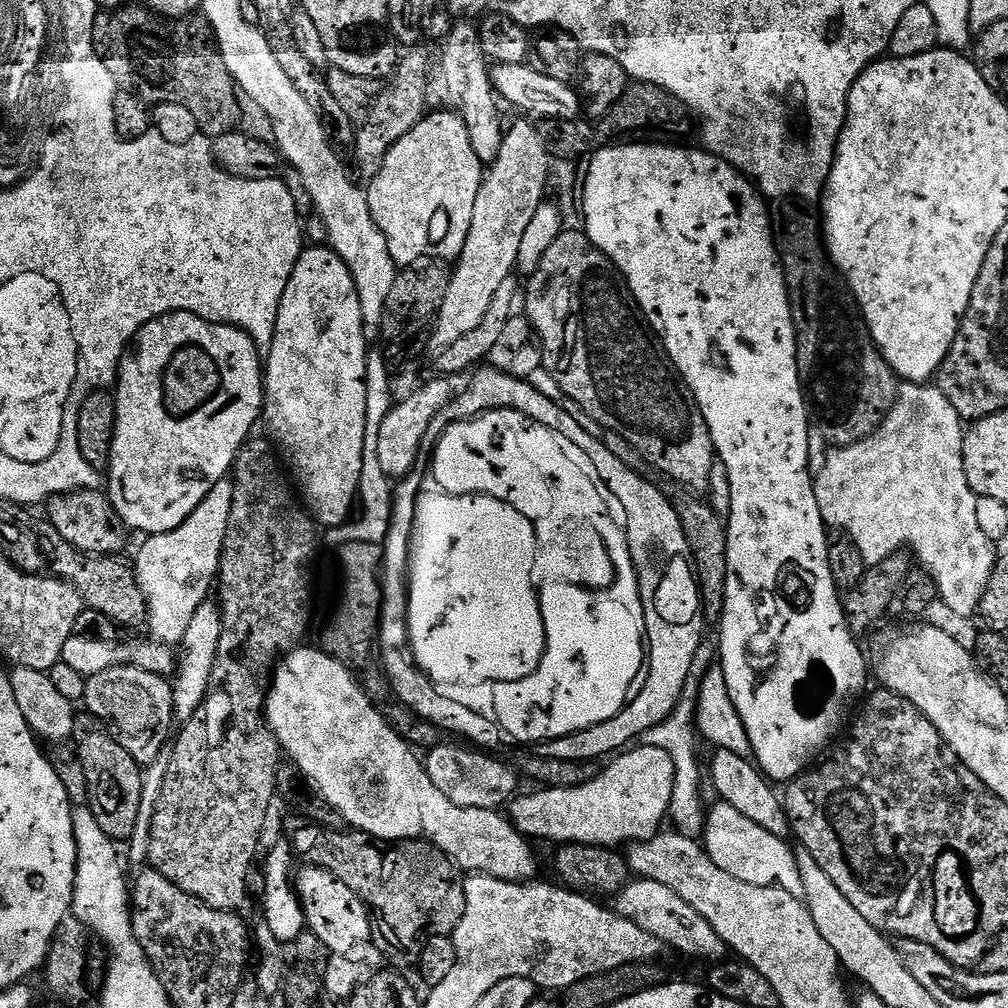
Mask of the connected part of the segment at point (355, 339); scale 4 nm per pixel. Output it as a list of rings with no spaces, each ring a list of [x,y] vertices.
[[[305,247],[294,266],[294,274],[290,274],[286,294],[282,294],[274,342],[266,352],[262,420],[263,423],[268,423],[267,435],[271,443],[281,453],[284,451],[288,455],[288,460],[296,471],[295,483],[298,488],[300,483],[299,491],[302,493],[303,503],[313,521],[325,529],[330,529],[341,528],[343,524],[349,523],[358,504],[366,438],[364,379],[368,376],[370,345],[364,337],[366,325],[362,318],[362,306],[358,302],[358,290],[354,286],[352,271],[331,247],[323,247]]]

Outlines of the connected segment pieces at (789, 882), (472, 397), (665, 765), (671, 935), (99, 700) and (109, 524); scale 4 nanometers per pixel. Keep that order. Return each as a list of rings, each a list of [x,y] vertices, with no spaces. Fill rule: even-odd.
[[[723,802],[709,807],[704,821],[702,847],[710,854],[714,866],[722,866],[726,874],[734,874],[738,882],[746,882],[750,886],[766,886],[781,888],[786,894],[803,897],[802,874],[798,874],[798,862],[795,851],[788,849],[787,839],[770,834],[770,830],[762,830],[758,822],[750,822],[746,814],[734,810],[734,806]]]
[[[480,366],[471,373],[472,381],[465,386],[464,389],[457,391],[452,397],[452,401],[444,406],[442,410],[438,410],[438,414],[434,414],[434,422],[430,422],[430,430],[428,434],[440,434],[448,428],[448,423],[452,420],[460,419],[462,416],[470,416],[474,412],[479,412],[481,408],[492,407],[494,410],[514,410],[523,416],[529,416],[534,422],[550,426],[556,416],[560,416],[564,412],[564,404],[546,398],[538,390],[534,390],[534,386],[529,384],[527,380],[519,380],[510,374],[501,372],[499,368],[491,366]]]
[[[632,746],[605,764],[608,765],[585,784],[573,788],[544,786],[532,790],[536,792],[529,796],[517,795],[510,804],[510,819],[521,836],[533,841],[553,840],[556,846],[592,844],[610,849],[620,846],[616,844],[631,846],[657,836],[674,790],[674,762],[670,762],[670,754],[654,746]]]
[[[633,879],[626,887],[614,897],[614,910],[622,918],[634,922],[636,926],[642,926],[646,934],[654,934],[654,938],[660,940],[661,945],[673,948],[684,956],[693,956],[696,960],[708,960],[707,962],[720,962],[729,955],[730,950],[718,938],[718,930],[694,910],[694,906],[686,906],[683,898],[678,898],[670,886],[662,886],[662,882],[653,880]]]
[[[133,664],[107,668],[102,674],[87,677],[87,682],[83,707],[88,707],[85,709],[106,725],[118,746],[134,757],[137,764],[147,766],[154,763],[158,754],[169,747],[174,736],[172,724],[177,723],[171,683],[161,673],[147,672]]]
[[[87,488],[81,492],[63,492],[61,496],[53,496],[51,500],[47,501],[47,508],[47,523],[52,524],[54,530],[58,530],[58,534],[62,534],[62,538],[66,538],[66,542],[70,542],[70,546],[74,546],[77,552],[82,552],[86,556],[119,557],[121,555],[120,551],[128,544],[130,529],[127,524],[122,522],[122,518],[114,510],[111,500],[103,491]]]

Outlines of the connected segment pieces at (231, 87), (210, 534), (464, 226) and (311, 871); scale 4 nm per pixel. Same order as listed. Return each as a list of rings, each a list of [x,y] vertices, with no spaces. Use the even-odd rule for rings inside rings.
[[[143,6],[104,10],[94,22],[92,45],[117,86],[141,96],[145,104],[175,102],[177,106],[186,106],[194,114],[200,132],[209,138],[230,134],[241,127],[242,104],[236,101],[236,81],[226,70],[212,30],[203,19],[169,22]]]
[[[231,479],[219,480],[202,498],[202,502],[178,526],[160,536],[148,536],[134,561],[134,569],[141,590],[148,600],[147,631],[151,639],[169,646],[184,643],[186,630],[194,614],[198,614],[204,601],[209,599],[212,583],[215,585],[220,571],[220,556],[224,553],[224,539],[230,522],[230,506],[234,502]]]
[[[451,110],[429,111],[418,126],[406,134],[406,138],[398,138],[398,142],[394,142],[386,154],[386,162],[382,162],[382,170],[378,170],[366,191],[370,214],[378,230],[382,230],[386,246],[390,246],[390,258],[394,258],[397,266],[416,266],[423,260],[459,260],[462,246],[466,246],[466,234],[470,234],[470,218],[474,218],[474,198],[478,198],[485,175],[485,165],[480,163],[478,154],[474,154],[474,146],[470,146],[470,134],[462,118]]]
[[[304,866],[295,873],[294,887],[304,908],[307,931],[312,932],[328,947],[329,953],[337,956],[352,956],[359,944],[373,939],[374,917],[368,907],[334,874],[325,868]]]

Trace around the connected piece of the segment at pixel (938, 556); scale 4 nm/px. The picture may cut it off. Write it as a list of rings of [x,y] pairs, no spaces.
[[[905,383],[900,392],[896,395],[896,404],[890,410],[890,414],[880,424],[879,430],[872,436],[867,436],[864,440],[859,440],[857,444],[846,444],[836,446],[831,449],[832,453],[824,460],[824,465],[817,471],[814,476],[814,487],[816,497],[818,498],[818,510],[822,510],[822,518],[829,529],[841,528],[839,531],[843,535],[849,536],[858,546],[862,554],[865,565],[871,566],[882,562],[886,558],[897,555],[904,547],[911,553],[917,561],[921,560],[923,571],[931,575],[932,580],[936,583],[936,591],[939,599],[944,600],[944,604],[956,616],[973,616],[977,615],[980,607],[980,599],[988,589],[988,583],[992,577],[992,571],[998,559],[997,545],[986,534],[982,534],[982,526],[978,526],[978,510],[976,501],[978,499],[976,491],[970,486],[966,476],[966,466],[964,465],[964,437],[966,435],[965,425],[960,419],[960,415],[950,406],[946,394],[942,394],[939,387],[931,383],[922,384]]]

